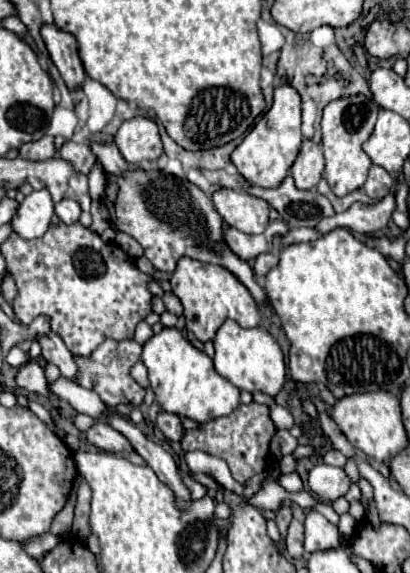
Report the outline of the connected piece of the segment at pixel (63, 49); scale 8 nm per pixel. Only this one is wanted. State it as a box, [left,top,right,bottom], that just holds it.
[41,23,85,87]

